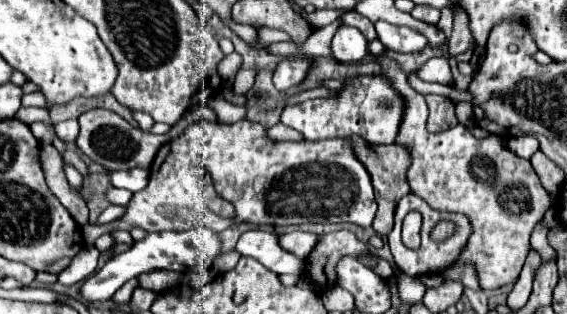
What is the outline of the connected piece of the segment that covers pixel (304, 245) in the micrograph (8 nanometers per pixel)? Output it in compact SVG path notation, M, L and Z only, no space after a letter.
M293 231L293 233L285 233L279 237L279 245L293 253L293 255L299 255L301 259L307 259L307 255L311 253L311 247L315 245L315 239L317 235L313 233L303 233L303 231Z

